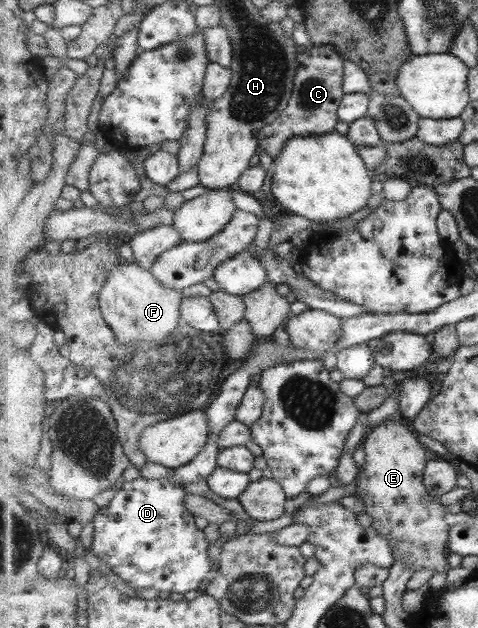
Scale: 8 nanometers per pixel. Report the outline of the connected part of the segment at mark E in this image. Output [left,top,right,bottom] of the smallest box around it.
[355,416,451,572]

